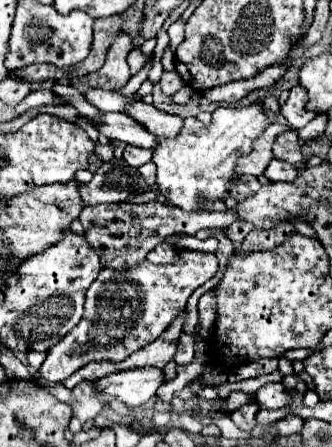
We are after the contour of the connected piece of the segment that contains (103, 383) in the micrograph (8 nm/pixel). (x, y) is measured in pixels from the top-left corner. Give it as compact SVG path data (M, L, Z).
M134 368L122 370L98 380L98 386L104 394L104 400L122 400L130 408L144 406L150 398L156 396L156 390L166 382L164 370L160 368Z

